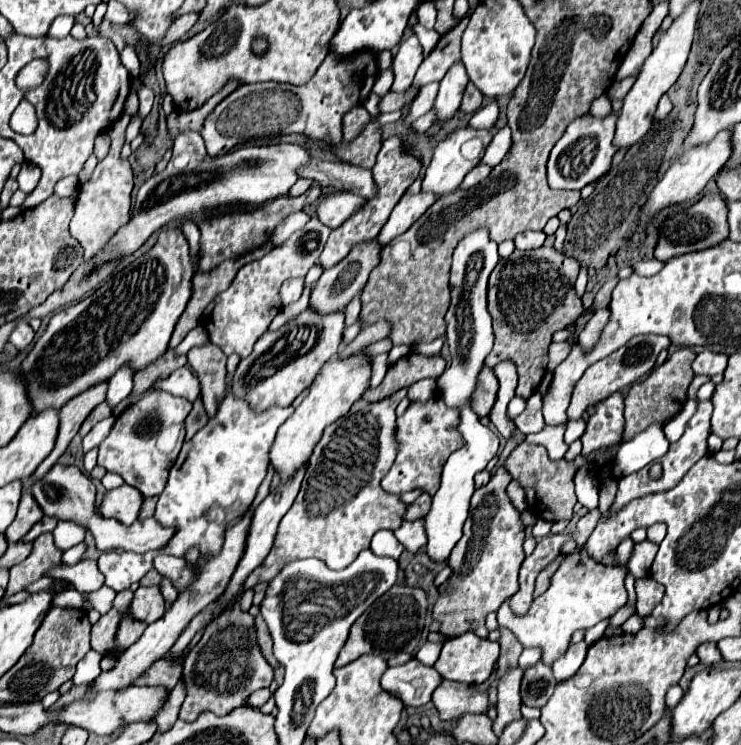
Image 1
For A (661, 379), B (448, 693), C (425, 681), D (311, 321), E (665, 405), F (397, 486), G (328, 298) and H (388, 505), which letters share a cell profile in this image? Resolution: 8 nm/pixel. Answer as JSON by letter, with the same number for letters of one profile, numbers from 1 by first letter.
{"A":1,"B":2,"C":3,"D":4,"E":1,"F":5,"G":6,"H":7}

